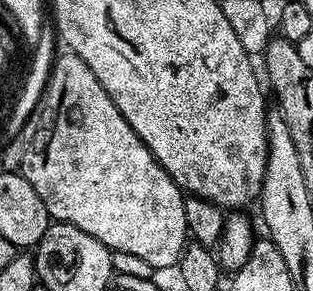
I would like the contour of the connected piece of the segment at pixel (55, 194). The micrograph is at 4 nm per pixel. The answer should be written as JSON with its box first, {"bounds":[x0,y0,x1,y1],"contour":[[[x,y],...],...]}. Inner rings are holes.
{"bounds":[21,52,189,271],"contour":[[[63,52],[63,55],[60,53],[54,59],[50,81],[44,88],[35,110],[28,116],[27,123],[23,126],[21,141],[24,148],[21,173],[23,177],[29,180],[29,184],[33,184],[33,192],[37,192],[37,196],[41,196],[48,215],[54,221],[68,222],[77,228],[81,228],[81,232],[89,232],[89,236],[97,236],[97,240],[101,240],[101,244],[105,244],[112,252],[120,250],[121,252],[129,252],[132,256],[138,256],[140,260],[145,260],[145,264],[151,266],[152,271],[167,270],[170,266],[171,269],[178,267],[179,257],[183,255],[183,250],[189,241],[187,225],[185,224],[184,191],[179,189],[178,184],[171,179],[170,174],[165,172],[165,168],[161,168],[161,164],[153,156],[153,152],[149,152],[149,148],[137,136],[137,132],[133,132],[133,128],[125,120],[125,116],[121,116],[121,112],[113,104],[113,100],[105,92],[105,88],[101,88],[97,76],[93,76],[93,72],[89,72],[85,60],[81,60],[70,52]]]}

